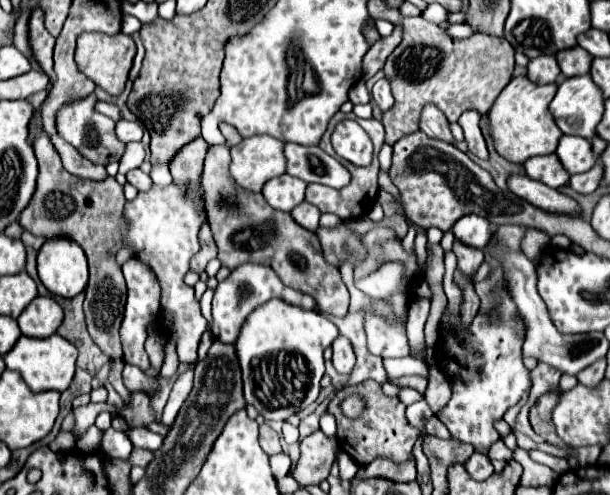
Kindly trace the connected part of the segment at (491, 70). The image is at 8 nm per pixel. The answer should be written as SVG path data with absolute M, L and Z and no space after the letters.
M415 16L411 20L403 20L403 42L395 48L395 52L385 62L385 76L391 82L391 90L395 96L395 104L391 110L383 112L385 126L385 142L393 146L399 138L413 134L419 130L419 118L427 104L435 104L449 122L457 122L465 110L479 110L487 114L499 96L499 92L509 84L515 66L515 50L505 38L489 36L489 34L473 34L471 38L451 38L445 28L425 20L423 16Z

